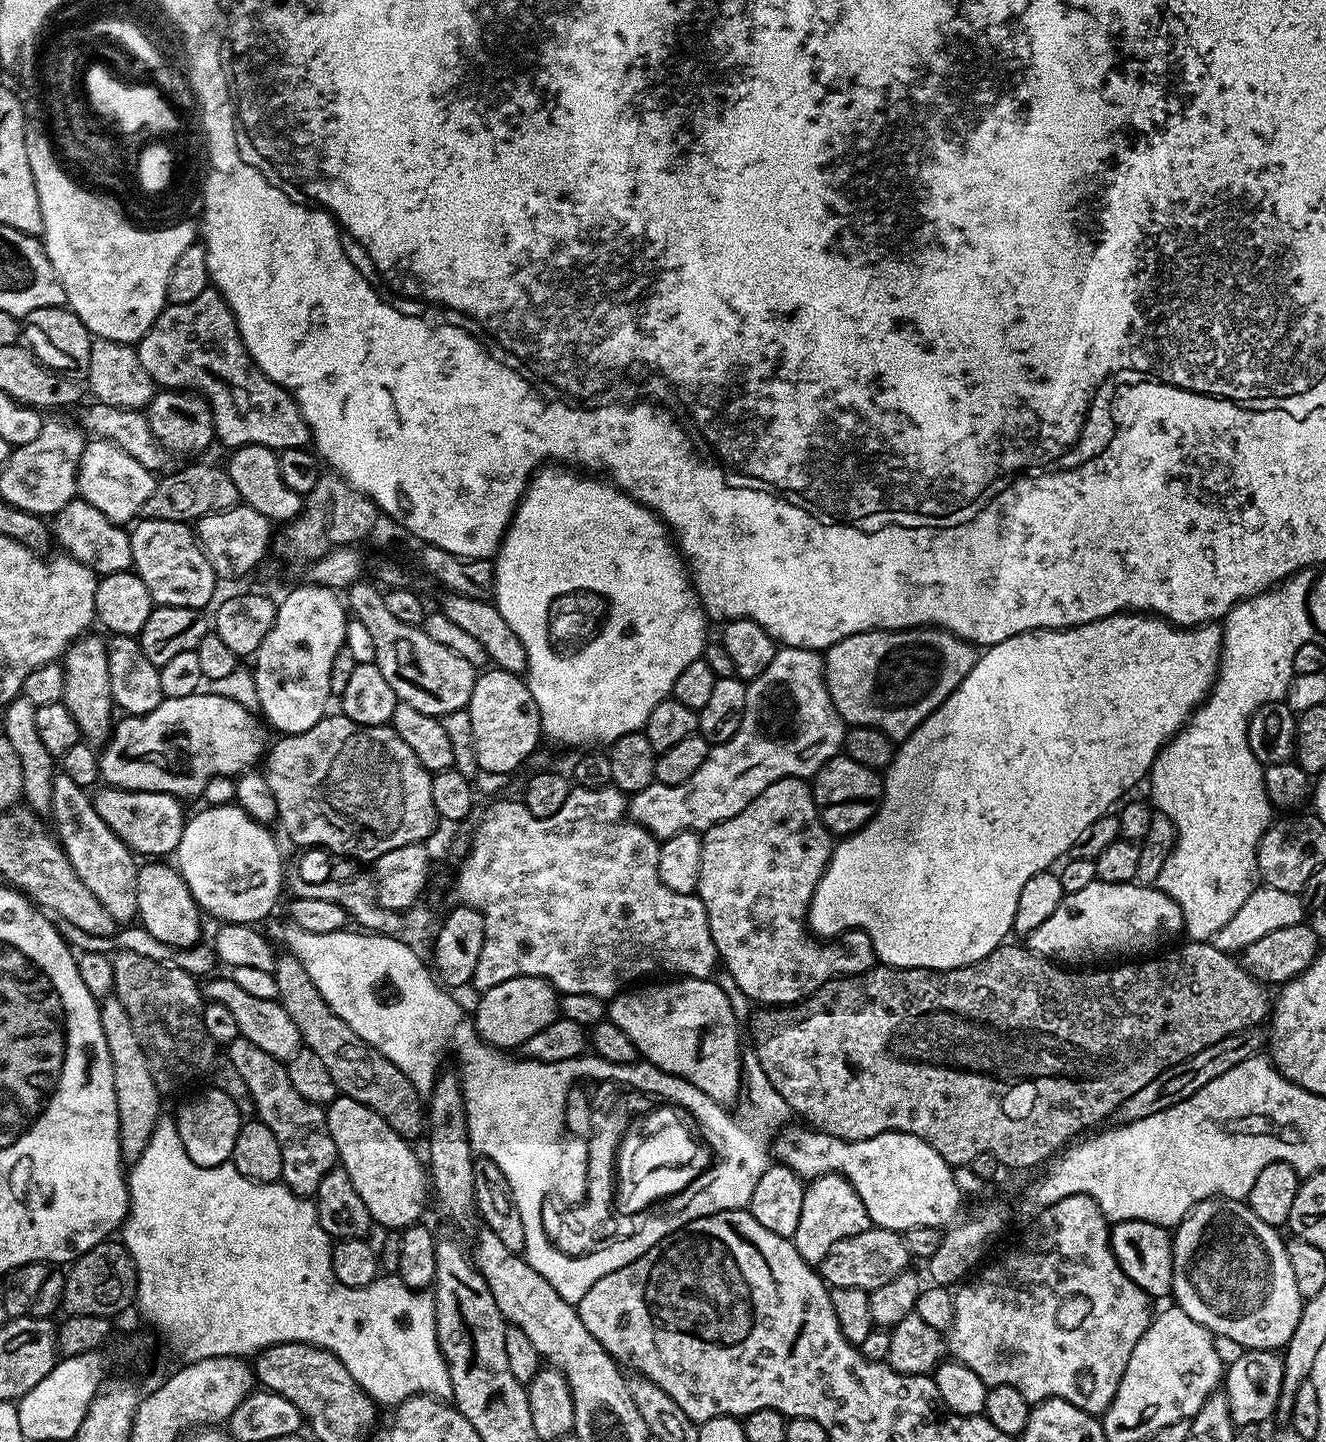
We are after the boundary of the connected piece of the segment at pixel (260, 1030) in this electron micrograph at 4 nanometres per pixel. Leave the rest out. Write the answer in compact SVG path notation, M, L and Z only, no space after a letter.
M227 975L220 976L217 980L212 979L208 978L203 981L204 1000L213 1004L221 1004L226 1006L226 1010L231 1010L235 1020L238 1021L238 1030L243 1039L254 1042L258 1050L266 1050L266 1054L270 1054L281 1062L291 1060L292 1055L300 1051L302 1041L298 1034L298 1026L294 1026L294 1021L291 1020L290 1014L286 1014L279 999L254 998L254 994L242 990L242 986L238 986L238 982L234 982Z

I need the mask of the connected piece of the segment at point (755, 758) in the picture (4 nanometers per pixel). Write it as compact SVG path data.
M777 647L774 662L758 674L748 684L746 694L746 714L742 714L742 726L738 726L738 734L721 744L711 745L706 762L698 766L698 771L686 782L678 786L666 786L654 783L646 786L646 790L631 793L626 804L626 812L632 823L639 824L647 832L661 841L669 840L674 834L683 832L704 833L718 822L726 822L726 818L734 818L766 786L778 782L782 778L798 776L811 778L815 776L827 760L833 760L844 747L846 725L838 710L832 705L828 688L824 684L824 662L819 651L811 648Z

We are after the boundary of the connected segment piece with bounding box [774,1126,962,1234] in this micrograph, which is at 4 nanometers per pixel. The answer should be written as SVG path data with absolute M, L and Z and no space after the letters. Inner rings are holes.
M788 1126L783 1129L775 1137L774 1140L774 1156L779 1163L785 1164L787 1168L792 1168L802 1178L815 1178L818 1176L826 1176L829 1174L839 1174L848 1179L854 1186L854 1190L858 1190L858 1198L862 1198L862 1206L866 1206L866 1214L871 1218L873 1225L878 1228L889 1228L892 1232L901 1234L910 1228L938 1228L943 1229L944 1224L948 1224L960 1212L960 1200L962 1200L961 1185L952 1177L954 1172L953 1165L947 1164L939 1154L932 1149L926 1142L922 1142L922 1138L918 1138L914 1134L906 1134L905 1132L887 1132L886 1134L878 1134L874 1138L866 1138L865 1140L843 1140L837 1136L831 1136L819 1130L813 1130L808 1126L800 1126L804 1128L792 1128Z

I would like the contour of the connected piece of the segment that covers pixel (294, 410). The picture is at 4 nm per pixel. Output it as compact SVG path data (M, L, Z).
M209 287L193 298L191 302L168 304L152 323L152 329L142 337L136 348L146 374L161 389L187 390L203 396L212 411L212 421L216 427L216 440L224 443L228 450L241 448L247 444L257 444L283 450L286 448L308 448L312 431L308 429L306 418L286 389L278 386L266 374L257 368L249 356L240 337L234 314L215 288Z

